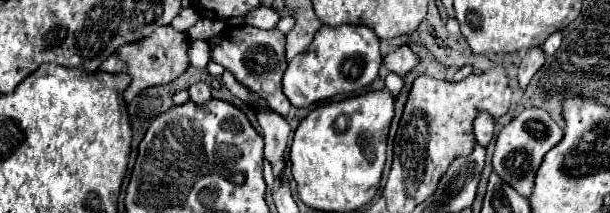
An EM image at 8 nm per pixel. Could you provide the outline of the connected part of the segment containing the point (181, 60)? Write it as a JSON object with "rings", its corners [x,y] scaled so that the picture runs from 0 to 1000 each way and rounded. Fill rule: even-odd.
{"rings":[[[279,117],[259,127],[252,146],[252,164],[239,174],[226,202],[200,211],[161,324],[174,333],[174,343],[207,343],[216,362],[213,399],[203,427],[203,474],[213,484],[233,418],[249,408],[249,399],[272,399],[308,324],[308,183],[302,155],[285,146]]]}

